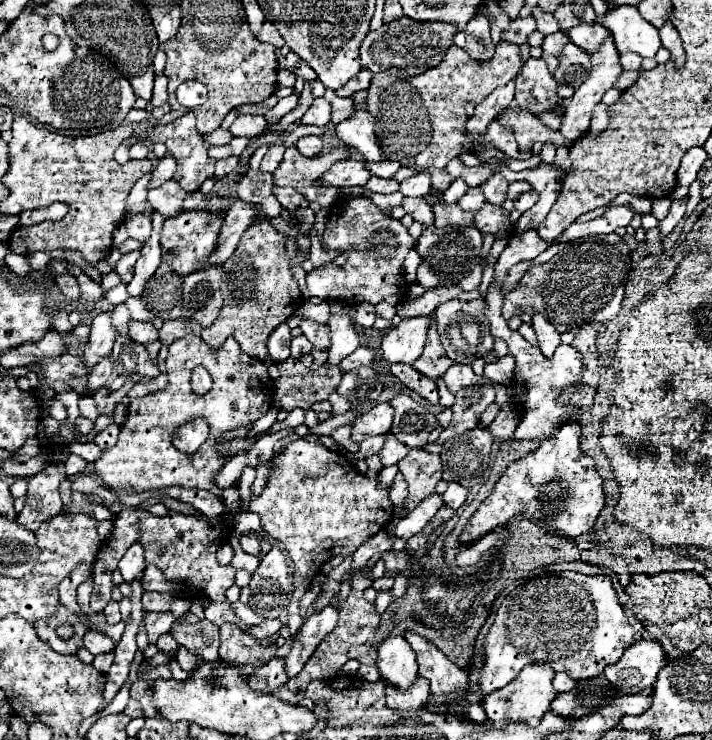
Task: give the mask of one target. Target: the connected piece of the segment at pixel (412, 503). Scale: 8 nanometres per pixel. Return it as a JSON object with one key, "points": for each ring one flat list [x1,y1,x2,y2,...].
{"points":[[410,449,406,459,402,459,398,467,408,483,408,497,406,497,408,509,414,509,422,499,432,495,436,483,442,479,440,457,426,453,424,449]]}

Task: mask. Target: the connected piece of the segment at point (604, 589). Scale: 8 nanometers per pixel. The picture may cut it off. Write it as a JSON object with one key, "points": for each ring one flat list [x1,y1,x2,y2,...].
{"points":[[560,571,560,573,548,573,546,577,534,577,534,579,528,579,528,581,520,583,518,589,512,591,512,599,506,597,504,603,498,607,496,619,494,619,490,631,488,631,486,637,484,637,484,665,482,665,482,669,480,669,480,683,478,683,478,685,480,685,480,691,482,691,484,695,486,695,486,693,492,693,492,691,496,691,496,689,508,685,512,679,516,679,518,673,522,671,522,667,526,667,526,665,530,665,530,663,550,663,554,671,564,671,564,673,568,673,572,679,596,677,606,665,616,663,616,661,622,657,624,649,626,649,632,641,634,641,634,627,632,627,630,621,626,619,626,613,624,613,624,609,622,609,622,605,620,605,620,601,618,601,618,595,616,595,616,591,614,591,612,581,610,581,608,575,584,575,584,573,576,573,576,571]]}

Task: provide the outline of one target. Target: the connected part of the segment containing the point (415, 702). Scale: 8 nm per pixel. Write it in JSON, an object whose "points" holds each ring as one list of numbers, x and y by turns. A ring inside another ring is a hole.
{"points":[[418,677,406,691,398,691,398,687,390,687,386,683,386,705,390,709,420,709,428,701,428,683,426,679]]}

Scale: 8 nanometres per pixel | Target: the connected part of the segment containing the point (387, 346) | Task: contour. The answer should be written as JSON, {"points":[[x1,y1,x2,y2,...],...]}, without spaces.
{"points":[[430,317,402,319,398,327,392,327,390,333,382,337,384,359,388,359,388,363,412,365,422,355,428,325,430,325]]}

